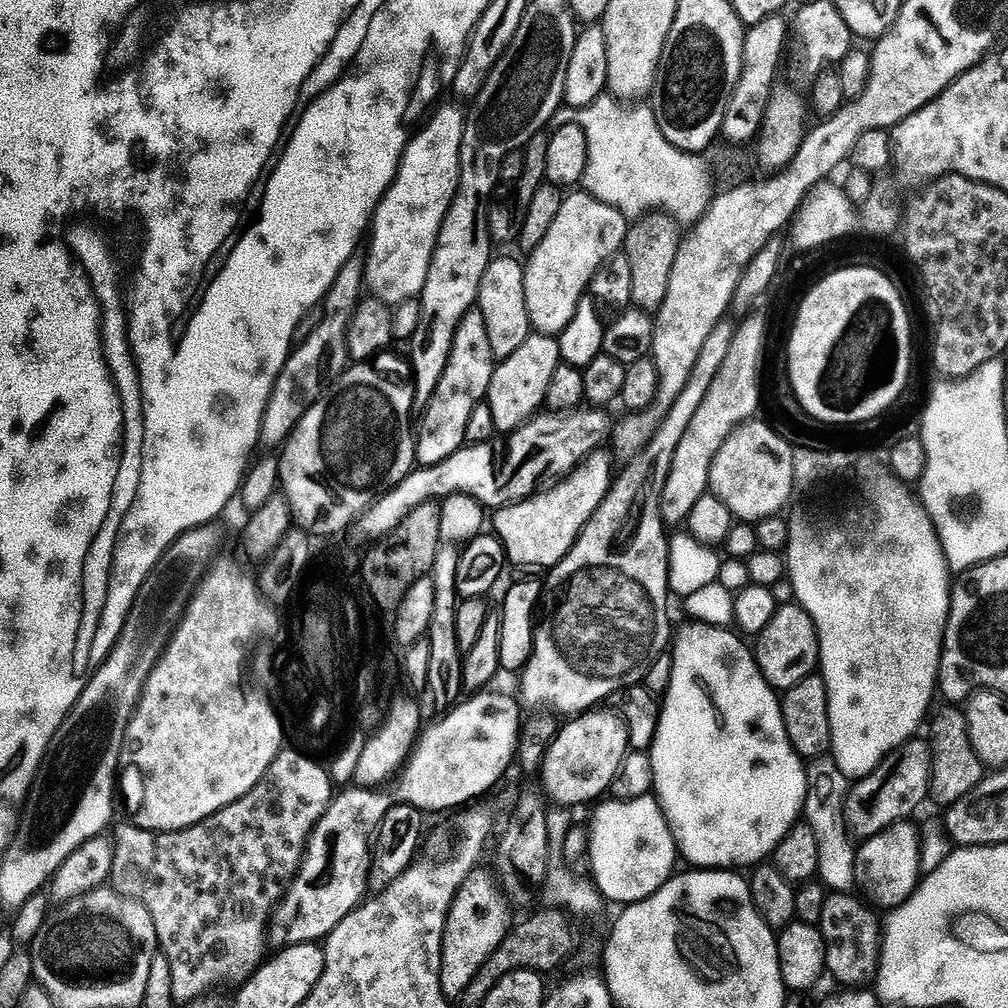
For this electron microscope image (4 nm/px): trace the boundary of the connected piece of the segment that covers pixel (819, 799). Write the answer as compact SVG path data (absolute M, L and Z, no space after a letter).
M831 755L822 756L807 765L808 793L802 813L806 824L812 828L818 845L819 879L825 889L836 894L848 894L856 884L856 848L848 845L850 832L844 818L844 807L848 801L850 781L842 770L838 770L838 762Z

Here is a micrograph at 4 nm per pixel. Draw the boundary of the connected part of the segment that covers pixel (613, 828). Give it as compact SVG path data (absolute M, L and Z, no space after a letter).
M647 795L636 801L607 803L599 805L596 825L592 832L590 828L587 852L587 859L592 860L590 876L603 899L605 896L619 906L637 904L650 898L667 880L672 879L678 849L659 800Z

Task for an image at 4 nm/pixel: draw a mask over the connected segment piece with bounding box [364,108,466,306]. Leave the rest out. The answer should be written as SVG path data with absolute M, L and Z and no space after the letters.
M440 108L436 117L409 139L400 169L376 207L370 225L372 245L366 251L364 283L375 299L389 306L415 300L426 286L436 239L460 185L460 155L464 141L465 113Z

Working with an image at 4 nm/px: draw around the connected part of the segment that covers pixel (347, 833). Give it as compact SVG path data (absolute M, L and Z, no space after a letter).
M352 786L335 797L326 814L318 822L318 826L308 841L307 852L300 870L292 881L277 907L270 924L270 940L276 946L291 946L293 944L314 944L327 941L328 936L342 922L360 907L365 899L364 891L369 891L369 876L371 874L374 853L374 841L377 839L380 826L389 810L390 801L379 796L379 791L371 788Z

